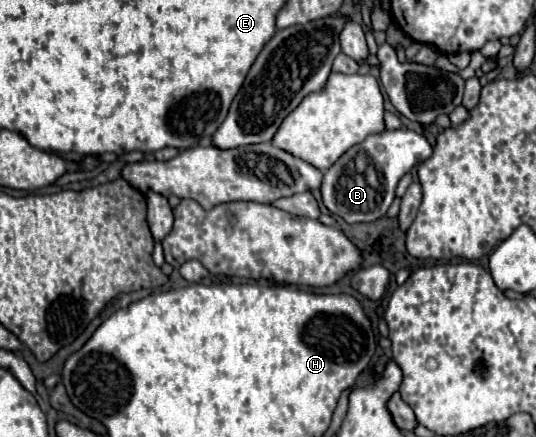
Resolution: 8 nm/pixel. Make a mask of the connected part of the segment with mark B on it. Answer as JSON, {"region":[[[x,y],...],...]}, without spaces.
{"region":[[[384,129],[382,133],[376,135],[368,135],[362,143],[350,147],[326,173],[324,173],[324,181],[320,187],[322,193],[322,201],[328,207],[328,211],[340,219],[344,219],[346,223],[362,223],[362,221],[374,221],[386,215],[392,199],[394,199],[394,191],[398,181],[418,163],[422,163],[424,159],[428,159],[428,155],[432,155],[432,147],[426,141],[424,135],[410,131],[410,129]]]}

